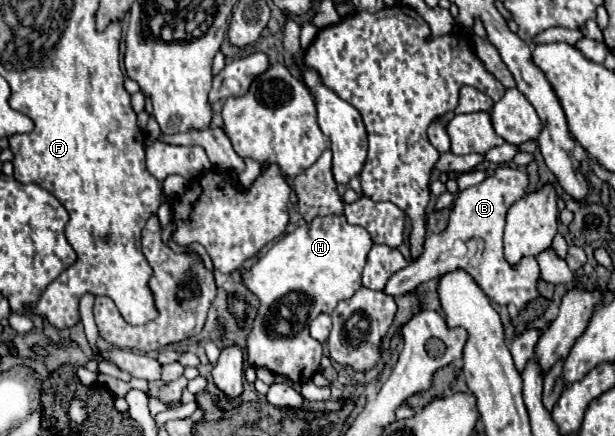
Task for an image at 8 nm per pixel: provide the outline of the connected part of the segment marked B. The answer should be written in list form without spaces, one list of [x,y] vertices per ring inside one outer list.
[[[500,165],[494,169],[492,177],[486,177],[480,185],[468,187],[458,193],[448,227],[442,233],[426,237],[424,243],[424,253],[412,261],[408,267],[392,275],[392,279],[386,283],[386,293],[388,295],[404,295],[418,287],[424,281],[438,279],[444,273],[452,273],[456,269],[466,271],[472,275],[476,285],[486,293],[486,297],[498,305],[508,305],[514,303],[516,307],[526,305],[528,301],[538,297],[538,277],[540,269],[534,257],[522,259],[516,267],[512,267],[504,259],[502,251],[502,233],[506,225],[506,211],[510,209],[512,203],[516,203],[520,197],[526,195],[528,187],[528,173],[518,169],[518,167],[508,167]]]

